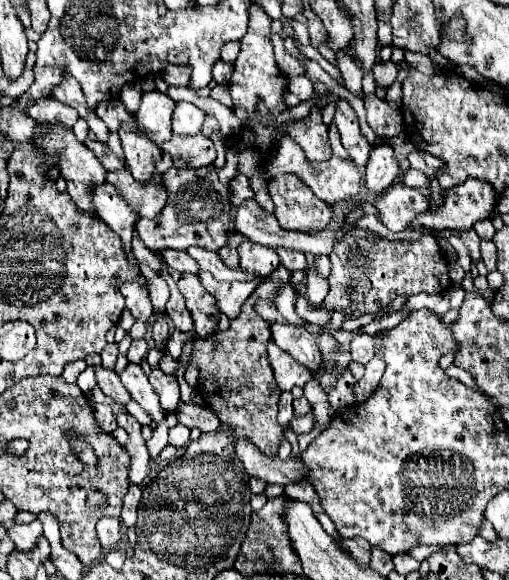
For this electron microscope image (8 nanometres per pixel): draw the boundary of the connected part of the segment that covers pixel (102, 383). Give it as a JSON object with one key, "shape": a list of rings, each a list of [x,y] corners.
{"shape":[[[95,366],[95,378],[97,378],[97,384],[99,388],[103,390],[105,396],[117,400],[117,402],[123,402],[127,404],[131,400],[129,392],[123,388],[119,376],[115,374],[115,370],[111,368],[103,368],[103,366]]]}

